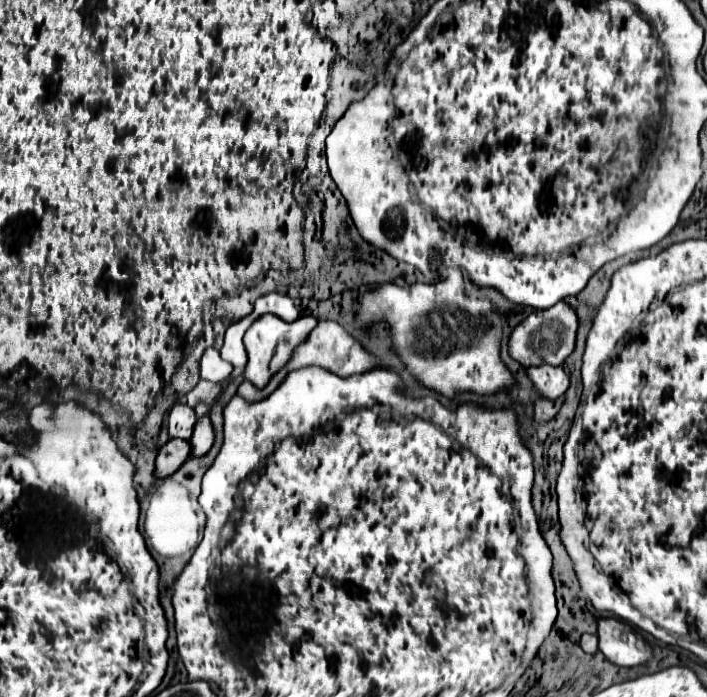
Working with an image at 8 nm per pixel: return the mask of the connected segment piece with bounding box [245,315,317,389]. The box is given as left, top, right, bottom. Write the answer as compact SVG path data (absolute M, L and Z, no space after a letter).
M261 315L245 333L245 349L249 355L247 367L245 367L245 379L251 381L257 389L263 389L267 385L267 381L271 379L273 373L277 373L287 357L291 357L295 345L299 345L299 341L307 339L307 333L317 325L315 317L299 317L293 323L287 323L283 319L279 319L277 315Z

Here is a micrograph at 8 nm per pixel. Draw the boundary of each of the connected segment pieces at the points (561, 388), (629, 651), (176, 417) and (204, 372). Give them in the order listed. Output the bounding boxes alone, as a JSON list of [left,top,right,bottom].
[[527,365,569,399],[599,619,653,667],[167,405,197,441],[201,349,233,383]]

